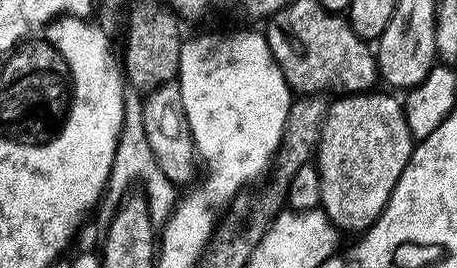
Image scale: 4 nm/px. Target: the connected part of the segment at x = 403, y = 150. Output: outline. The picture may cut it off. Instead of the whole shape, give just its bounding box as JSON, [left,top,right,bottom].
[317,93,413,233]

